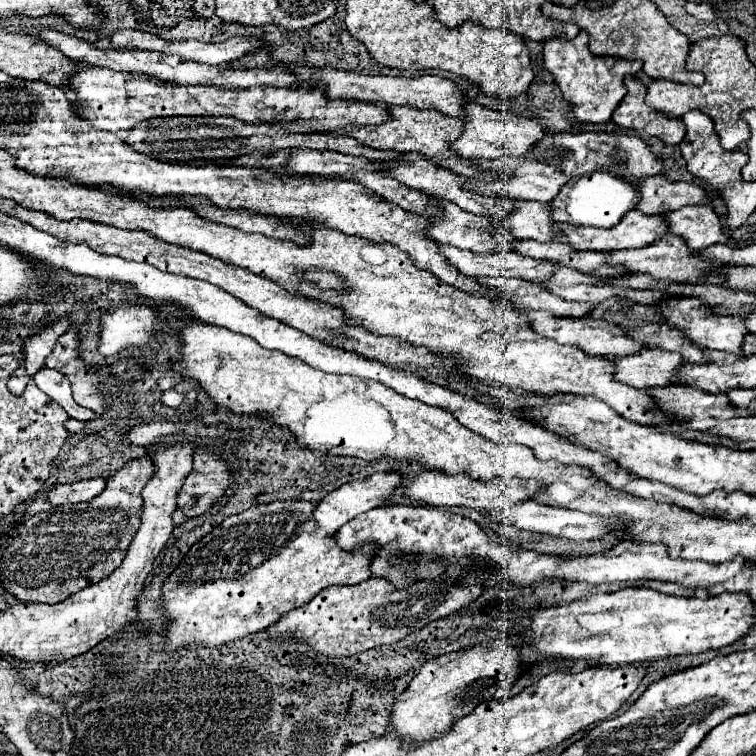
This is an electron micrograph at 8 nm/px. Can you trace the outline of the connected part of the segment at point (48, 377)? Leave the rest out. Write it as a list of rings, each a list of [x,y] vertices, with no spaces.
[[[44,367],[44,369],[38,371],[38,375],[34,375],[34,383],[36,383],[46,395],[50,395],[56,403],[60,403],[70,417],[80,419],[80,421],[88,421],[88,419],[98,417],[96,413],[92,413],[90,409],[80,407],[80,405],[72,399],[70,381],[68,381],[68,377],[62,375],[60,371],[54,371],[54,369]]]

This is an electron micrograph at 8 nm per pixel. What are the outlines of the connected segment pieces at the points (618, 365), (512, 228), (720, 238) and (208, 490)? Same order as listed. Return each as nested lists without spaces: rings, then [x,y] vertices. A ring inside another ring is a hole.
[[[648,347],[634,355],[608,357],[608,361],[614,365],[614,381],[638,389],[674,385],[674,371],[682,365],[680,355]]]
[[[514,201],[514,211],[502,219],[488,217],[492,231],[510,231],[516,239],[536,239],[536,241],[562,241],[558,235],[554,235],[554,229],[550,227],[550,207],[538,201]]]
[[[688,205],[678,211],[668,211],[662,217],[668,223],[668,231],[682,237],[692,251],[714,243],[730,243],[730,237],[722,233],[720,219],[710,205]]]
[[[198,449],[194,455],[194,469],[192,473],[186,477],[180,493],[178,493],[178,507],[188,515],[188,517],[196,517],[206,513],[212,503],[224,493],[224,489],[230,485],[230,471],[226,467],[224,461],[218,459],[220,449]]]

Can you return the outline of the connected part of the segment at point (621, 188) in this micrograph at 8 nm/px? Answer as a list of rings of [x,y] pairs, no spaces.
[[[594,171],[590,175],[570,179],[560,189],[560,193],[550,203],[552,219],[566,221],[572,225],[590,225],[590,227],[610,229],[610,227],[614,227],[614,223],[618,223],[618,219],[622,219],[622,215],[626,211],[636,207],[636,203],[638,203],[636,193],[638,193],[636,187],[632,187],[630,183],[626,183],[614,175],[606,175],[604,171]]]

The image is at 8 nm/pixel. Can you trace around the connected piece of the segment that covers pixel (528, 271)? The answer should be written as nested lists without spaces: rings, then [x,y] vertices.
[[[438,245],[440,255],[458,269],[458,273],[468,277],[522,277],[528,281],[542,281],[550,275],[554,263],[528,259],[514,251],[510,253],[474,253],[452,245]]]

